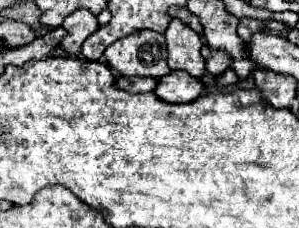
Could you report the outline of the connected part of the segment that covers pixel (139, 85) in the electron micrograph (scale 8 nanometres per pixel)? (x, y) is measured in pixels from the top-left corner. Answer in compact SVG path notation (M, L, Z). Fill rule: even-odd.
M116 76L114 86L126 92L152 92L156 88L156 80L154 78L122 78Z

